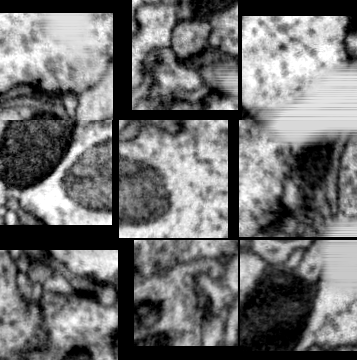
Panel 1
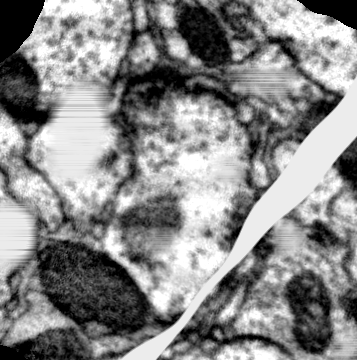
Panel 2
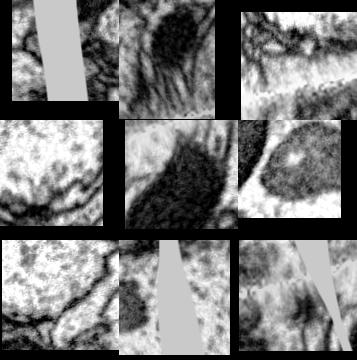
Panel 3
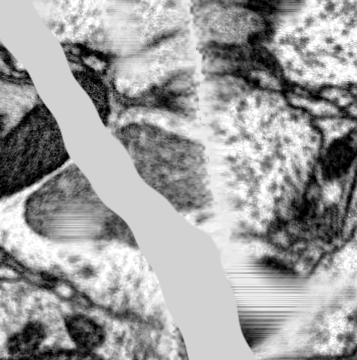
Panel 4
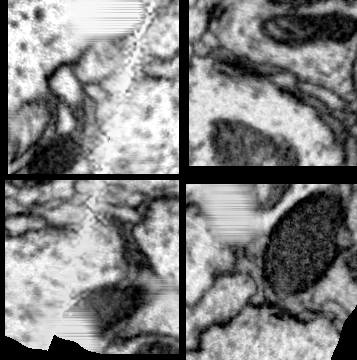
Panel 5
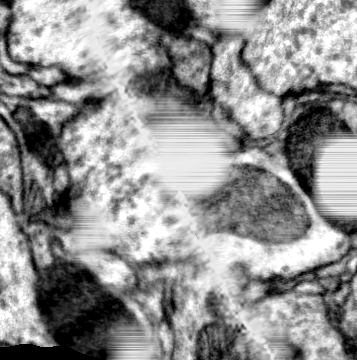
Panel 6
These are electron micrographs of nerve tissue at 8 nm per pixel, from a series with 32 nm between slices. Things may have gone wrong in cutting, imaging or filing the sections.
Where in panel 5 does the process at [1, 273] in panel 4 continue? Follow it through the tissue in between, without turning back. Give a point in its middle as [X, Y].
[331, 99]

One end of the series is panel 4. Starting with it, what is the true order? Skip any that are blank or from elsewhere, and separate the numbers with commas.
4, 6, 1, 3, 5, 2

